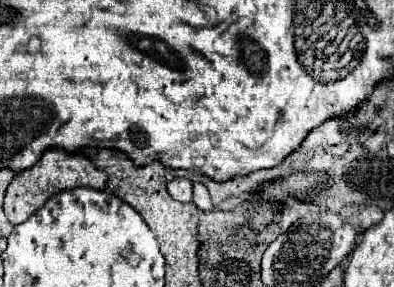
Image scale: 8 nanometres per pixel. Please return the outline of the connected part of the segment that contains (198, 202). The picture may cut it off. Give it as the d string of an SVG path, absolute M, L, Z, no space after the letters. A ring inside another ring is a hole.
M194 183L194 197L192 197L192 203L194 203L200 211L210 211L210 209L212 209L210 194L202 183Z

